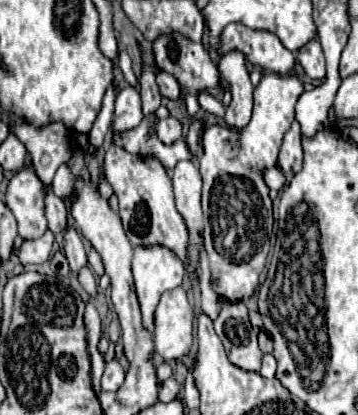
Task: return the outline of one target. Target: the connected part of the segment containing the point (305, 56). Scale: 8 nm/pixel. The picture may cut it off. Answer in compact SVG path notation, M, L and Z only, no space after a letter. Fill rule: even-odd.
M317 40L305 44L297 52L297 60L299 60L299 64L303 66L303 70L307 72L309 78L313 78L313 80L323 80L325 78L325 74L327 74L325 54L323 54L323 48Z

